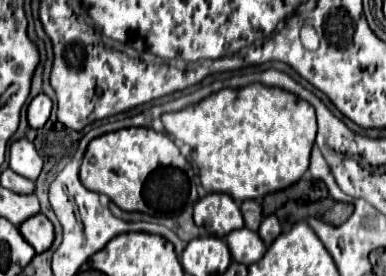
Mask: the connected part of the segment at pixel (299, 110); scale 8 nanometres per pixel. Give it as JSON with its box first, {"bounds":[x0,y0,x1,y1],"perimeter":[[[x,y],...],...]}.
{"bounds":[161,84,315,202],"perimeter":[[[249,84],[245,88],[223,88],[197,106],[161,116],[171,138],[191,146],[191,160],[199,170],[207,192],[225,192],[237,202],[261,200],[265,194],[289,188],[309,168],[315,142],[315,110],[299,96],[283,88]]]}

